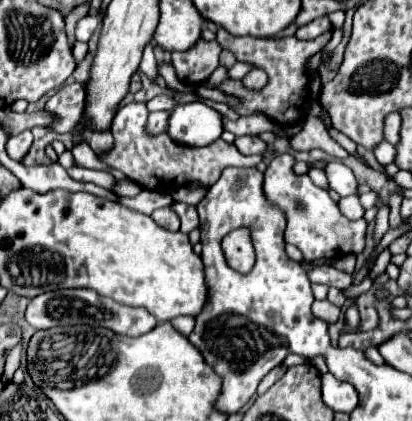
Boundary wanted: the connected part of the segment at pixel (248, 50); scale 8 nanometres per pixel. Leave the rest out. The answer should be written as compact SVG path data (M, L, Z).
M225 28L217 30L217 42L225 48L231 50L237 60L243 62L251 62L257 68L263 68L269 74L269 84L263 90L247 90L241 86L239 80L227 80L223 86L219 86L219 90L227 92L227 94L235 94L243 100L243 106L237 108L237 112L241 116L245 114L265 114L271 120L279 122L279 124L291 124L295 120L303 120L303 104L309 92L309 76L307 76L307 68L305 62L311 54L321 52L321 48L327 44L327 40L331 38L331 32L315 38L315 40L297 40L295 36L289 38L253 38L253 36L233 36L229 34Z

